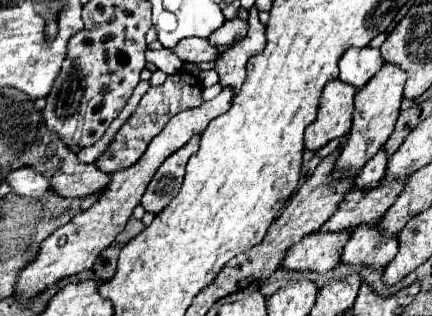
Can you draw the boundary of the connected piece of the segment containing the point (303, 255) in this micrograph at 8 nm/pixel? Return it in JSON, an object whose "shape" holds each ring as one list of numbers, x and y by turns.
{"shape":[[312,232,312,236,288,248,282,266,292,270,316,270,320,274,328,272,340,262,340,252,350,234,352,232]]}

